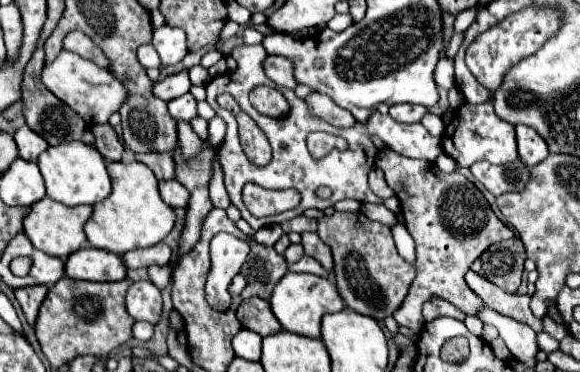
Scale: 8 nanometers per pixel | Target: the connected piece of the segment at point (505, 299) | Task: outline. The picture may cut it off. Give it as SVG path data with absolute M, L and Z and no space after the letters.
M468 271L468 285L494 311L498 311L502 315L508 315L508 317L512 317L512 319L516 319L520 323L526 323L534 331L542 331L542 321L536 319L536 317L532 317L530 295L512 295L512 293L506 293L504 289L496 287L494 283L486 281L484 277L476 275L474 271Z

